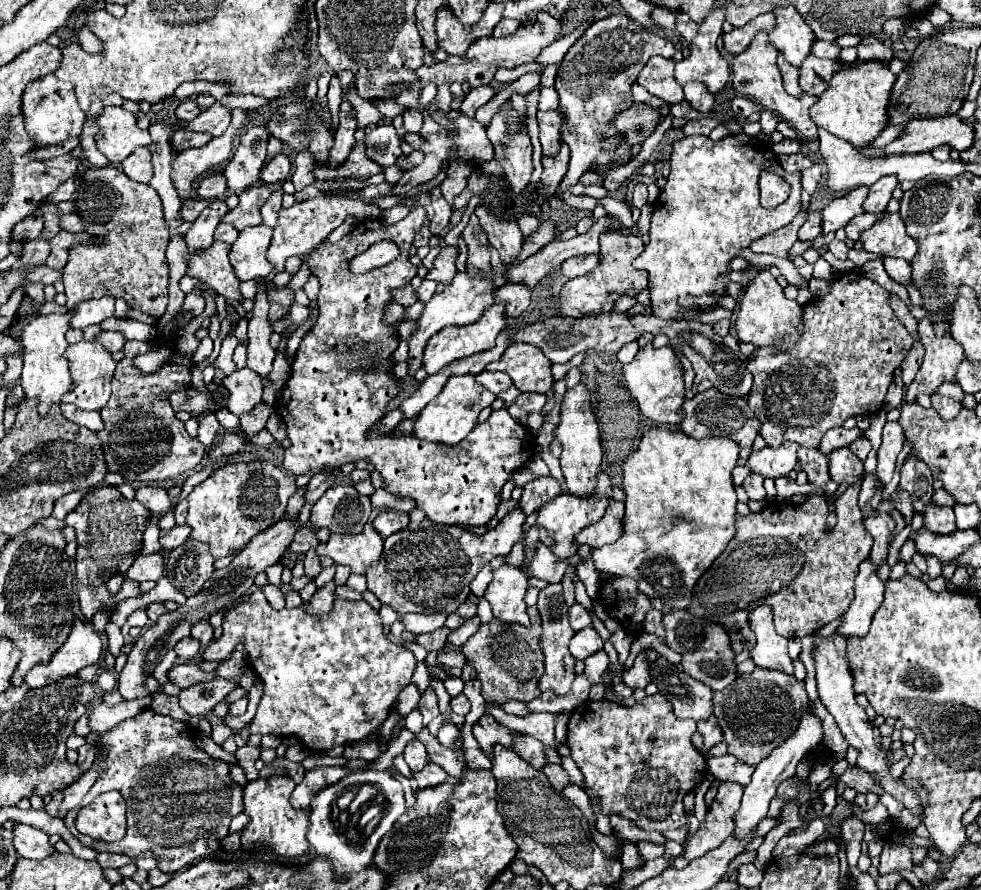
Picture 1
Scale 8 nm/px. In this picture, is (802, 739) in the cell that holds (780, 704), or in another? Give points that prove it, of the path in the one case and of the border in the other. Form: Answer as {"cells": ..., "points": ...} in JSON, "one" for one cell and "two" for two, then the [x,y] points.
{"cells":"two","points":[[754,765],[759,764],[777,746],[781,746],[789,736],[795,733],[804,716],[804,711],[809,706]]}

